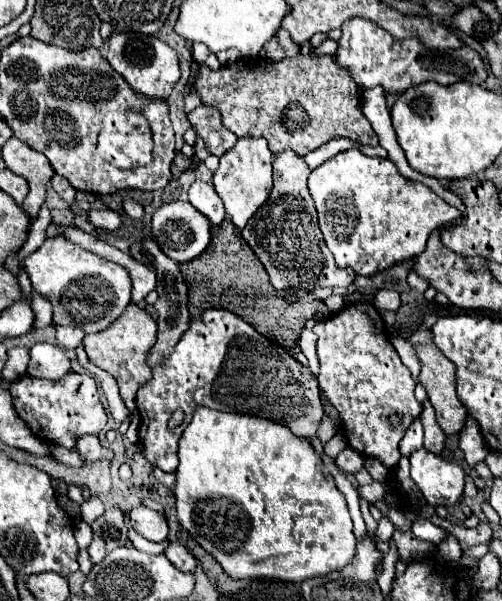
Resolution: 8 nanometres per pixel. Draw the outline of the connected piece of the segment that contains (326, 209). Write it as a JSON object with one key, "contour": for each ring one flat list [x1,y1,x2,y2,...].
{"contour":[[356,147,338,153,336,157,328,159,324,165,314,169,310,173,308,187,316,203,322,237,328,249,332,251,336,263,340,267,352,267,358,275,366,277,420,255,426,249,426,241,434,229,452,219,462,217,462,213,456,207,440,199,430,187,402,177,390,159,368,157]]}

